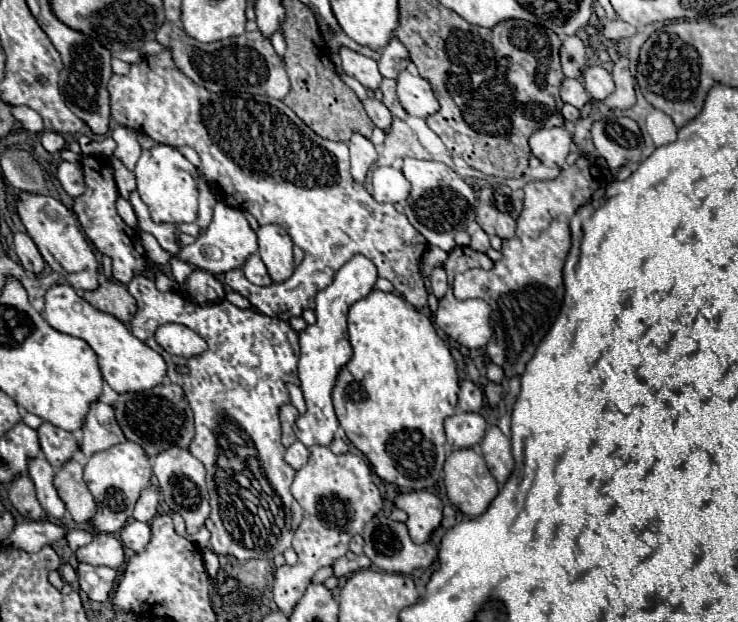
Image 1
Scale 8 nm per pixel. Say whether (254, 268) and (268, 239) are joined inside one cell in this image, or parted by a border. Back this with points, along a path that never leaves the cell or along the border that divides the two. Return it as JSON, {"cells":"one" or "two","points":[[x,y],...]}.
{"cells":"two","points":[[258,253],[261,257],[261,260],[263,260],[263,262],[265,263],[265,266],[267,267],[267,270],[269,271],[271,278],[276,283]]}

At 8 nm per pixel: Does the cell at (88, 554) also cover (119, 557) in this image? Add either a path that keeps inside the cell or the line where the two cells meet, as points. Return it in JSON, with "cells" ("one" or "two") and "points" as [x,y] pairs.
{"cells":"one","points":[[104,559]]}

